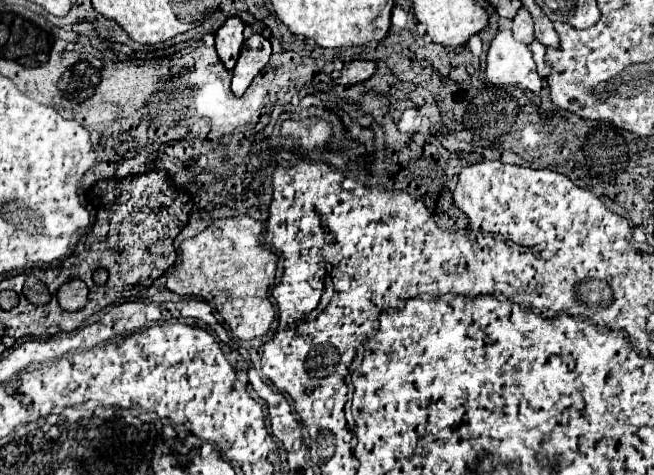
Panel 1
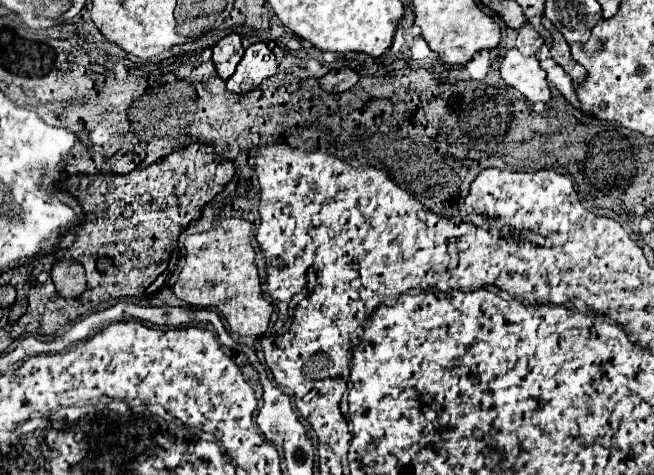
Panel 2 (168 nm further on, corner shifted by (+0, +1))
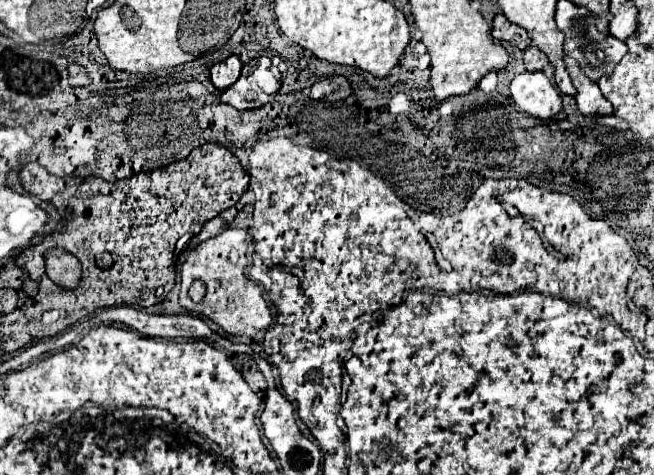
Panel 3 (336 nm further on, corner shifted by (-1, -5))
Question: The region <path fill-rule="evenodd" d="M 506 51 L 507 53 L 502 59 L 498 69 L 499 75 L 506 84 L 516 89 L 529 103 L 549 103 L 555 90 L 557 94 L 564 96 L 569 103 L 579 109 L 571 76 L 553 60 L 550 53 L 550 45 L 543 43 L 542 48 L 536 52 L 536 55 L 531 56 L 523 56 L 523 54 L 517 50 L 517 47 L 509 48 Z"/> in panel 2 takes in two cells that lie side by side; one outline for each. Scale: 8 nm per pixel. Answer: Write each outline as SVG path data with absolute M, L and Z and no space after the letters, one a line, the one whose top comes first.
M543 43L542 48L536 52L536 58L539 60L541 68L546 72L546 80L550 87L579 109L571 76L553 60L550 53L550 45Z
M517 47L506 51L498 69L501 79L529 103L549 103L554 90L547 83L546 72L541 68L536 55L523 56Z

